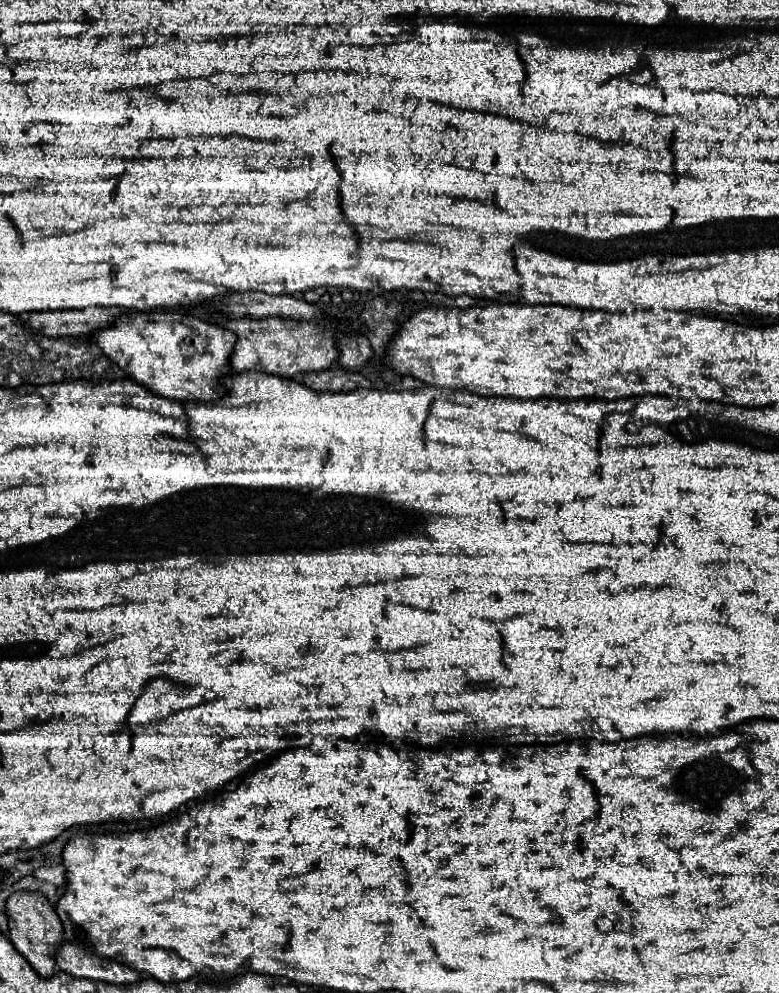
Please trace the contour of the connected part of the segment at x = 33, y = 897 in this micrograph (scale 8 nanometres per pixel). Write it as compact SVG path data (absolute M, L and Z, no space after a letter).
M15 891L7 899L7 917L9 917L9 939L15 945L15 949L31 963L31 967L39 975L53 975L55 973L55 961L53 951L59 947L63 939L63 923L47 897L43 893L33 891Z

